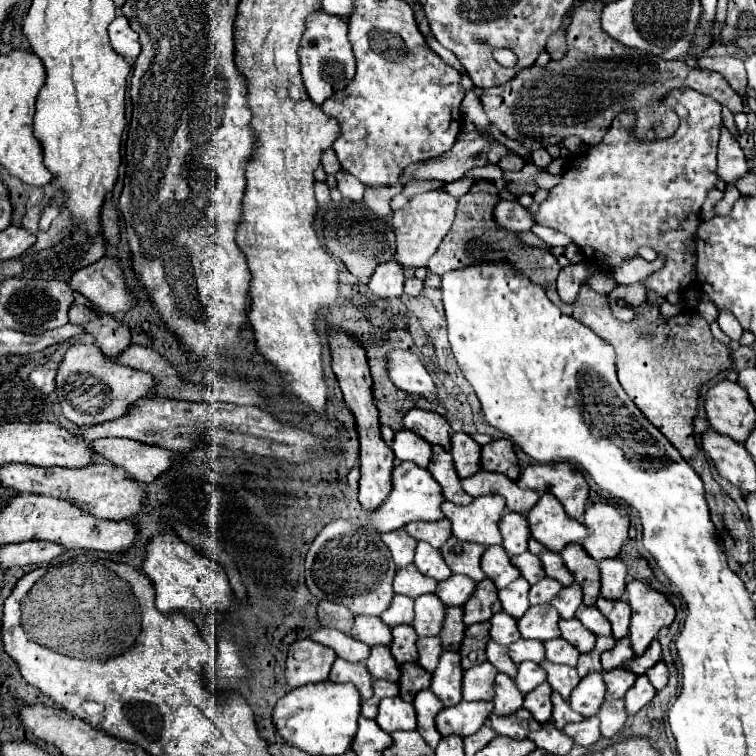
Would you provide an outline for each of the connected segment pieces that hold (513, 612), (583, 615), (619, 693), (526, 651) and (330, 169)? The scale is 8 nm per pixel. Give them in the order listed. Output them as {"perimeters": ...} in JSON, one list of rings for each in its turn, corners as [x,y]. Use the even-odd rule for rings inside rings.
{"perimeters":[[[[518,578],[512,584],[508,584],[506,588],[502,588],[498,592],[498,596],[500,596],[504,612],[508,612],[514,618],[522,618],[524,612],[530,608],[528,590],[530,590],[530,584],[524,578]]],[[[580,606],[576,612],[576,618],[594,634],[602,634],[602,636],[612,636],[610,630],[610,622],[608,618],[604,618],[604,614],[596,608],[596,606]]],[[[614,668],[608,672],[602,672],[606,682],[606,700],[620,700],[624,694],[632,688],[636,674],[628,672],[626,668]]],[[[520,638],[518,642],[510,644],[510,658],[516,664],[522,664],[526,660],[542,662],[544,660],[544,644],[540,640],[524,640],[524,638]]],[[[326,148],[326,152],[322,152],[322,166],[324,166],[326,174],[338,172],[336,168],[340,168],[340,162],[336,160],[336,154],[334,154],[332,148]]]]}

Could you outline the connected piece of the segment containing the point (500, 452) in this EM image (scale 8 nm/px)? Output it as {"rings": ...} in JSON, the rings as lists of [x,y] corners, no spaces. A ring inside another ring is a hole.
{"rings":[[[494,440],[482,446],[482,468],[488,472],[506,474],[510,480],[518,480],[520,466],[514,454],[514,446],[510,440]]]}

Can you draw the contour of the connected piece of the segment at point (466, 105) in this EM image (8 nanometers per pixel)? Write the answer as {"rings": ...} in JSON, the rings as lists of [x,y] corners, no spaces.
{"rings":[[[474,88],[468,90],[466,96],[464,96],[464,100],[462,100],[462,114],[464,114],[464,118],[468,122],[472,122],[476,126],[478,132],[482,132],[482,134],[488,132],[488,124],[490,122],[486,118],[486,112],[484,112],[484,108],[480,104],[480,98],[476,96],[476,90]]]}

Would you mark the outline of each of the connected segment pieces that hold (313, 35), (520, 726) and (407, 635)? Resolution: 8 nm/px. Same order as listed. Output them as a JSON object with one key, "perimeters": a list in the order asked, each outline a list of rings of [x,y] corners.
{"perimeters":[[[[316,10],[312,16],[308,16],[308,24],[298,48],[298,56],[300,56],[300,74],[306,92],[318,106],[322,106],[324,100],[328,100],[328,96],[332,96],[334,92],[344,90],[348,82],[354,78],[356,62],[346,32],[348,26],[340,16],[328,16],[324,10]]],[[[520,708],[508,716],[492,714],[490,724],[502,736],[508,736],[508,734],[526,734],[528,736],[528,732],[534,732],[536,728],[540,728],[540,722],[536,722],[526,708]]],[[[396,626],[392,628],[392,644],[390,644],[390,650],[392,650],[392,656],[396,658],[398,664],[406,664],[406,662],[416,662],[418,660],[418,648],[416,648],[416,632],[412,626]]]]}

